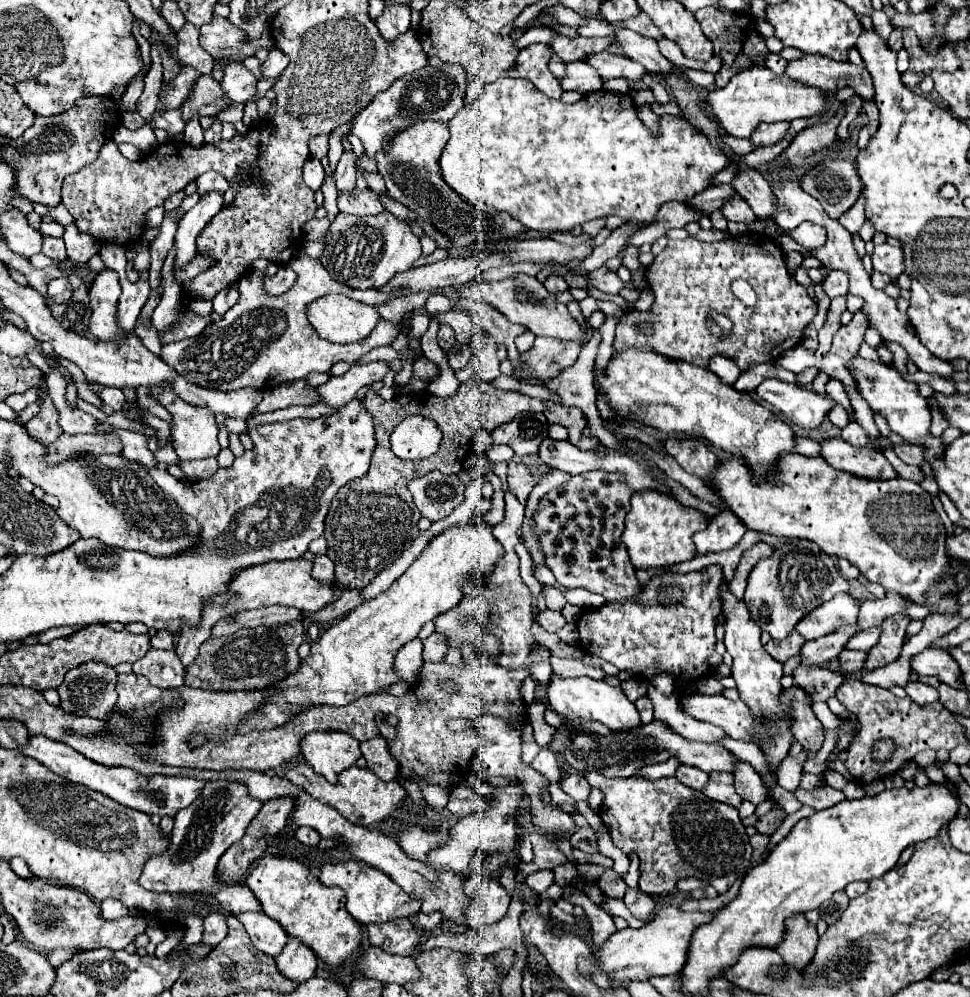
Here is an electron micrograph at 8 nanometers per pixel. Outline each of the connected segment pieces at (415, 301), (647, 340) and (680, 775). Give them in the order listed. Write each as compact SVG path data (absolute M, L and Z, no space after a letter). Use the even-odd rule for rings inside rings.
M433 289L432 291L410 293L410 295L406 295L406 297L398 297L398 299L394 297L394 299L390 299L386 305L384 305L384 303L382 303L382 305L376 305L376 309L378 309L378 313L380 313L382 319L392 321L392 323L400 323L402 317L404 317L408 311L414 311L414 309L422 307L422 305L426 303L428 295L433 292L441 293L441 290L436 291L436 289Z
M742 235L714 243L704 243L694 237L668 241L666 249L646 269L646 279L656 301L648 315L640 317L652 323L654 333L642 335L636 327L622 327L624 323L644 323L636 321L636 315L626 315L626 319L620 319L616 325L614 349L618 353L636 347L698 367L708 367L708 361L714 355L722 355L732 359L744 373L752 363L776 361L786 349L796 347L804 337L804 327L818 311L816 303L808 297L806 287L792 279L784 263L784 253L772 239L758 243L750 235ZM736 279L746 279L754 287L758 295L754 307L744 307L740 305L740 299L734 297L730 285ZM714 313L722 313L734 323L728 337L716 337L708 329L708 319Z
M680 765L680 767L676 769L676 779L678 779L680 783L684 783L684 785L688 785L688 787L696 789L696 791L700 791L700 789L706 785L708 775L706 775L704 771L696 769L696 767L690 767L690 765Z

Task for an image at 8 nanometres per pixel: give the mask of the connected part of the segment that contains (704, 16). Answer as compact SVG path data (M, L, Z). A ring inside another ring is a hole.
M704 7L696 13L698 23L704 29L704 35L708 35L708 39L714 43L716 55L722 59L722 69L716 73L716 87L724 87L736 73L740 73L742 69L748 69L750 65L764 65L764 57L768 55L768 49L764 45L764 37L760 37L750 23L742 23L742 27L738 27L738 19L746 19L746 15L742 13L732 13L732 11L718 11L716 7Z

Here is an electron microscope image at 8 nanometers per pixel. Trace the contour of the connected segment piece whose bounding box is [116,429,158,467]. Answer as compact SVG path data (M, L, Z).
M116 429L116 435L120 437L120 441L122 441L122 445L124 445L122 455L124 455L126 459L136 459L136 457L140 457L140 461L144 461L144 465L156 467L158 461L154 459L154 453L150 453L144 435L132 433L132 431L124 431L124 429Z

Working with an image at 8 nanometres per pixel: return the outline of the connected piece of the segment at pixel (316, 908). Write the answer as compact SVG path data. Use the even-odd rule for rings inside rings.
M264 855L254 869L250 871L250 875L246 877L246 885L252 889L252 893L256 895L256 899L262 903L262 909L268 917L276 919L288 935L298 937L300 941L304 941L310 949L314 949L314 953L328 965L340 965L342 961L346 961L346 957L350 957L362 943L362 929L360 923L354 921L354 917L350 917L350 913L344 907L344 891L340 887L326 887L318 881L318 877L314 877L310 873L310 869L300 863L296 857L292 855Z

